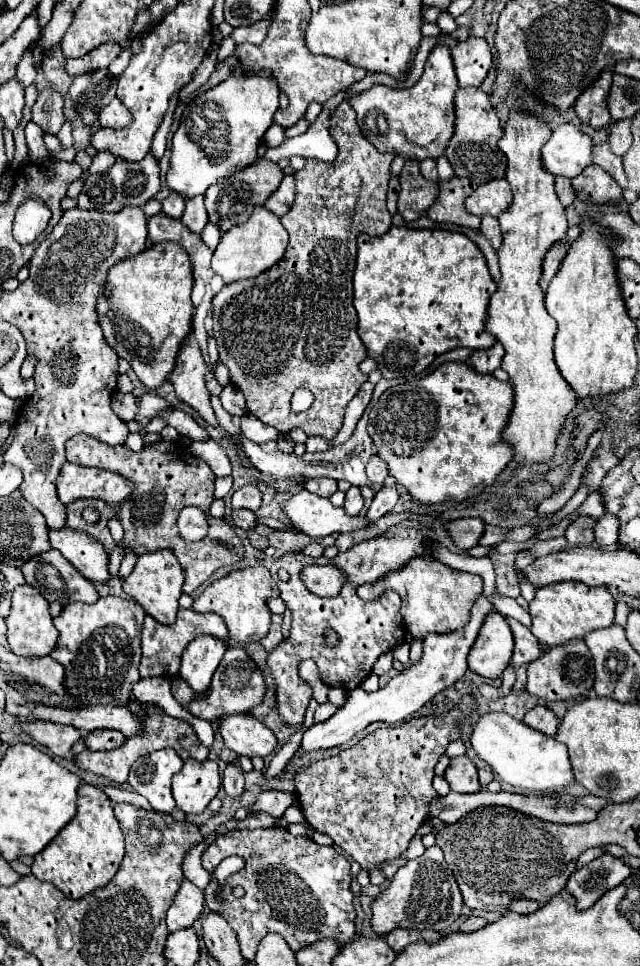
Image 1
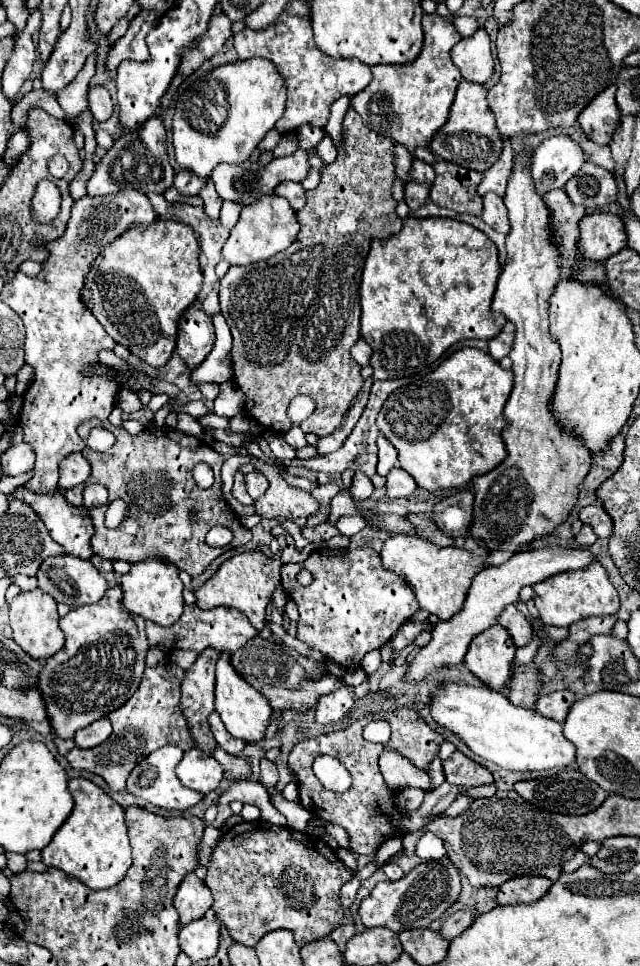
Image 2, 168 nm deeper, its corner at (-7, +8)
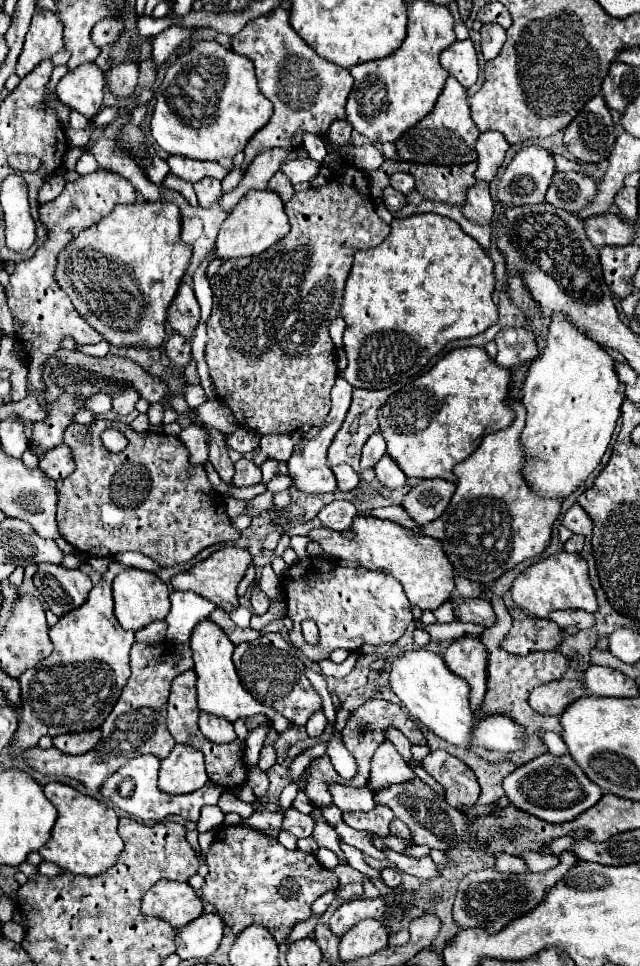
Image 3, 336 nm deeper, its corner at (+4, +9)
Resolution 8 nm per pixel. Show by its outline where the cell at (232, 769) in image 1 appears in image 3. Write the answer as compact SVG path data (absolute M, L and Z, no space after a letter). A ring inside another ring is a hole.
M200 713L198 725L200 725L200 731L210 741L216 741L216 743L228 743L228 741L232 741L236 737L234 727L228 725L228 721L224 717L216 717L212 713Z

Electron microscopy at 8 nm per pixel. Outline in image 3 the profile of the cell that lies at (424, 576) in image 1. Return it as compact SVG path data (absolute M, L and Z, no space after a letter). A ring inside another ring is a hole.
M356 515L350 531L354 533L352 539L344 537L340 531L316 527L308 533L308 539L320 543L322 549L334 557L354 561L364 569L376 569L376 571L390 573L402 583L404 593L410 599L410 603L418 605L422 611L424 609L434 611L444 601L450 599L454 591L454 573L452 573L452 563L444 557L444 551L440 549L438 539L428 537L428 535L418 535L412 529L406 529L396 521L386 521L386 519L378 519L372 515L368 517Z

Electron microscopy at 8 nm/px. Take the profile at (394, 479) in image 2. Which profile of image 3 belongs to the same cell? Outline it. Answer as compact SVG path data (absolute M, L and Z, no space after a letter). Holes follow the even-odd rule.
M384 455L376 465L374 465L374 471L376 471L376 477L382 485L390 487L390 489L396 489L396 487L402 487L406 485L406 475L404 471L398 467L398 463L390 457L390 455Z

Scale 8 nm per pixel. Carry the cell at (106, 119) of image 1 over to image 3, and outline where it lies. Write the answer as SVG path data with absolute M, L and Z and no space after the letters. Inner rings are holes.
M82 63L78 69L68 71L56 87L58 99L92 119L102 105L104 73L96 63Z

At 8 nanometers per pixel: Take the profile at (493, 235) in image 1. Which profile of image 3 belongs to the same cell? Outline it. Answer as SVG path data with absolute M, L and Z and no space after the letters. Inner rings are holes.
M476 181L472 187L466 189L466 203L462 205L462 213L466 219L480 223L480 225L490 225L492 215L494 215L494 201L490 197L488 183Z

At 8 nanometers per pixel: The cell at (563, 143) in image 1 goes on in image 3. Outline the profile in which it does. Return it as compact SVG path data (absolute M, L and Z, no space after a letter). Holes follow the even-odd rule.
M524 147L508 163L496 181L496 197L502 205L544 203L546 189L554 175L554 159L542 147Z

